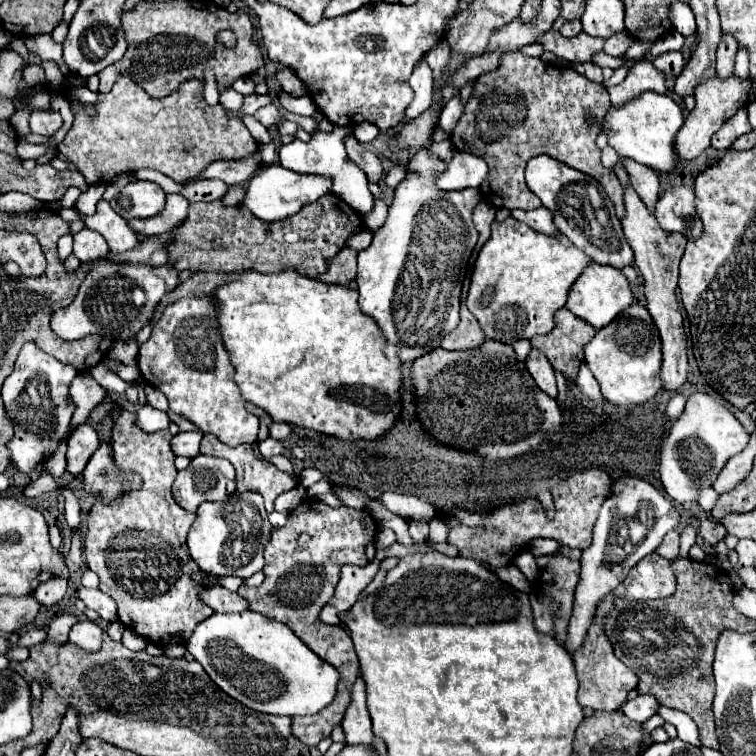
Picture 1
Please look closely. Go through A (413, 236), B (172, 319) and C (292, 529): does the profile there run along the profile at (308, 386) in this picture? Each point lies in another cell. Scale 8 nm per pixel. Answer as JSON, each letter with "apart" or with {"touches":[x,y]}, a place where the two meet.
{"A":{"touches":[378,327]},"B":{"touches":[226,350]},"C":"apart"}

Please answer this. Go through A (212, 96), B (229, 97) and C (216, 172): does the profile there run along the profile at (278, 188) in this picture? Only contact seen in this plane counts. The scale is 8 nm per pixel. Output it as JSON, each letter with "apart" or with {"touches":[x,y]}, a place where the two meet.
{"A":"apart","B":"apart","C":{"touches":[253,175]}}

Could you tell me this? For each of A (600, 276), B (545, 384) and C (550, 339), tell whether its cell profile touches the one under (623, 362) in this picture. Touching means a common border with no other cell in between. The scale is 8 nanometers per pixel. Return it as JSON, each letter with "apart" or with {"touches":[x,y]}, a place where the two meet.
{"A":{"touches":[614,317]},"B":"apart","C":{"touches":[586,344]}}

